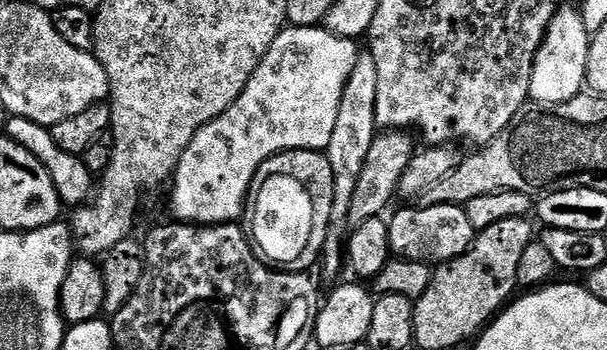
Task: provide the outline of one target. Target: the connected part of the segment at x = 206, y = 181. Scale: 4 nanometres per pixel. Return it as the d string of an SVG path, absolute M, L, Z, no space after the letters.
M290 26L289 28L284 28L280 33L276 36L276 40L272 44L272 48L268 48L268 52L266 55L262 57L260 60L260 64L256 68L256 72L252 72L252 76L248 80L248 84L244 88L244 92L240 92L240 96L237 100L235 100L225 112L223 112L220 117L216 120L212 120L207 124L207 126L201 126L199 130L196 132L196 136L190 141L188 144L188 148L183 150L182 155L180 156L180 160L178 161L178 166L174 169L172 175L172 183L174 182L174 187L170 190L170 210L174 213L173 217L180 222L189 222L191 226L225 226L227 224L234 224L239 221L238 217L245 215L248 210L247 202L250 197L250 185L252 184L252 180L256 176L256 172L260 168L260 164L262 162L268 161L271 156L274 154L282 154L286 150L317 150L319 152L325 152L328 148L328 144L332 140L332 132L336 129L336 116L338 115L338 109L340 108L340 100L344 100L344 88L348 84L348 78L352 76L352 70L356 68L356 60L358 59L358 55L360 53L360 47L358 47L359 43L352 38L337 38L336 35L331 32L331 30L327 30L322 26Z

